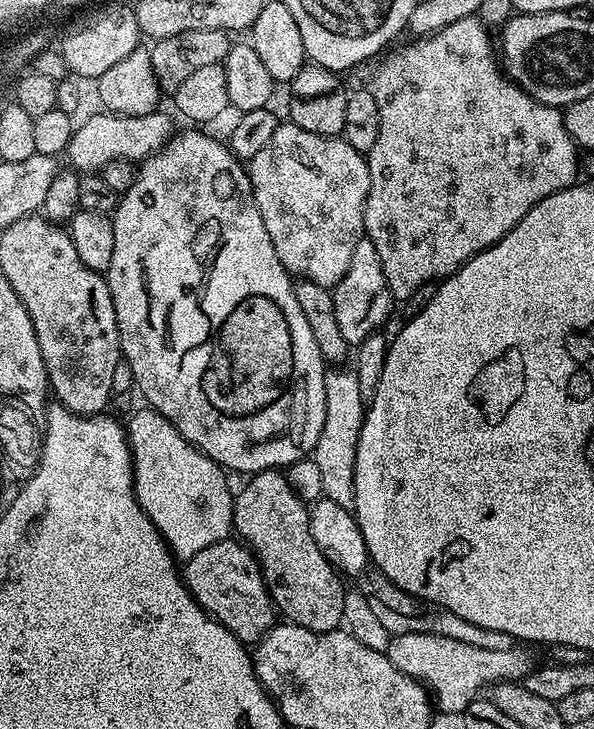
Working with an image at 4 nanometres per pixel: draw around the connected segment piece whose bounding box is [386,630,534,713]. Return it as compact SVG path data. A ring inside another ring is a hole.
M424 630L424 632L404 632L401 636L393 635L388 644L386 651L387 658L390 662L394 662L394 666L398 666L398 670L402 670L410 678L414 678L420 684L424 685L428 689L435 707L441 712L461 712L464 713L468 709L468 703L471 700L477 699L481 695L480 688L487 689L489 686L500 683L501 680L514 680L517 682L523 682L528 675L532 672L534 667L534 661L532 661L532 656L527 652L527 647L524 646L513 646L510 650L482 650L479 646L470 646L466 642L454 642L454 638L442 638L438 634L434 634L431 630Z

